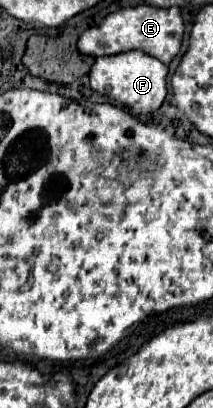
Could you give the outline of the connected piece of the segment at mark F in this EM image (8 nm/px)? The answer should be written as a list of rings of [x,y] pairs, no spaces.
[[[142,50],[112,54],[112,56],[100,56],[90,68],[90,88],[100,92],[106,98],[112,98],[126,106],[132,114],[146,114],[154,112],[162,106],[166,98],[166,74],[168,68],[160,60],[144,54]]]

